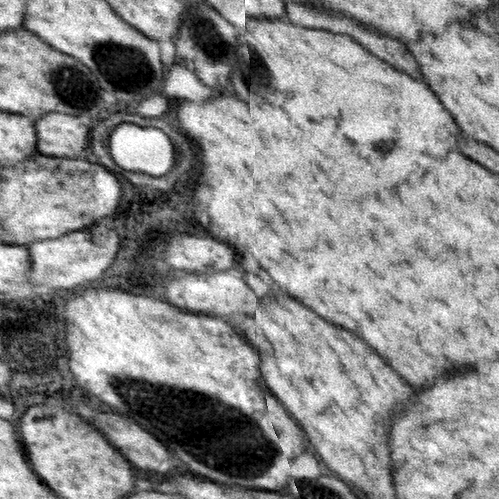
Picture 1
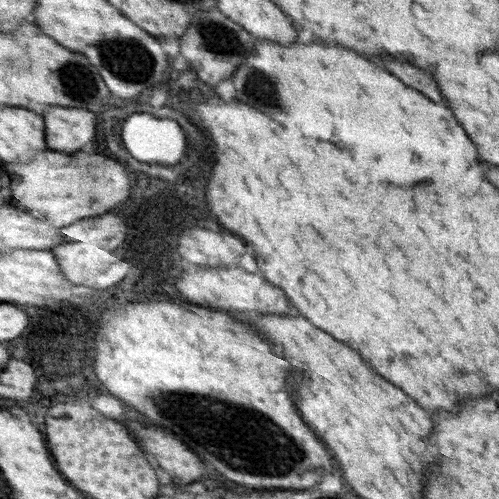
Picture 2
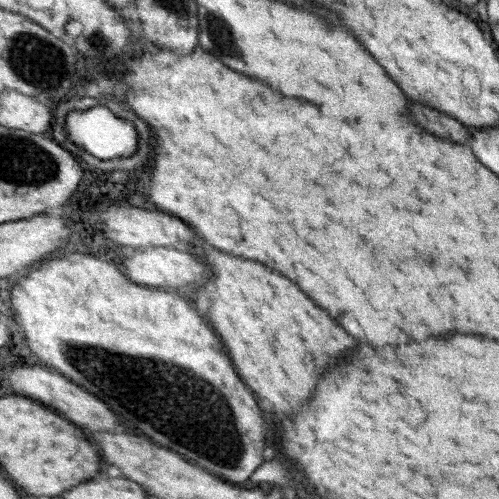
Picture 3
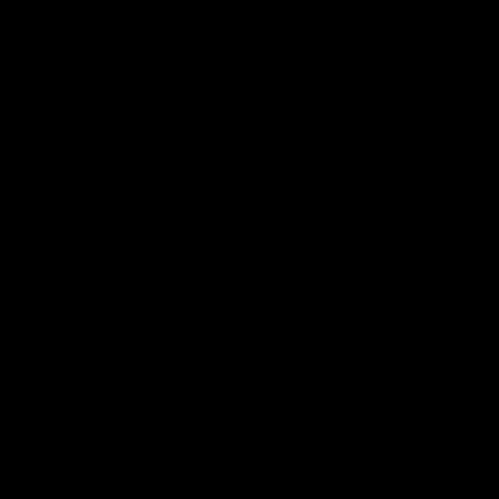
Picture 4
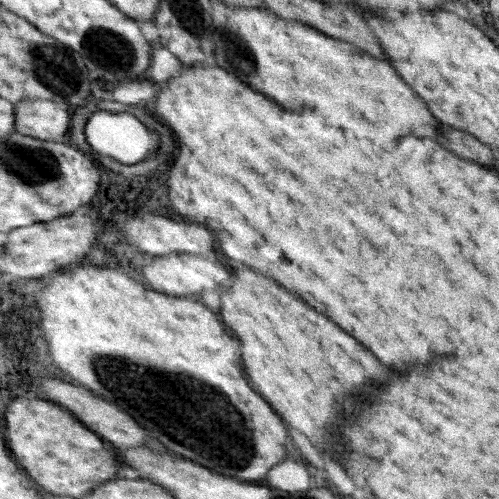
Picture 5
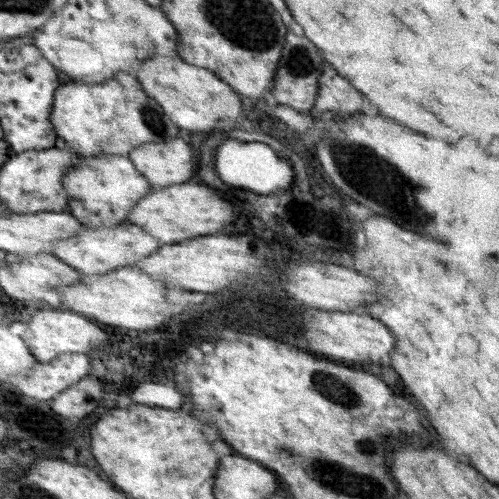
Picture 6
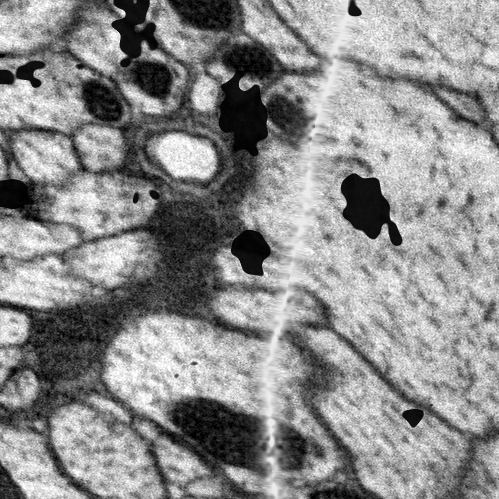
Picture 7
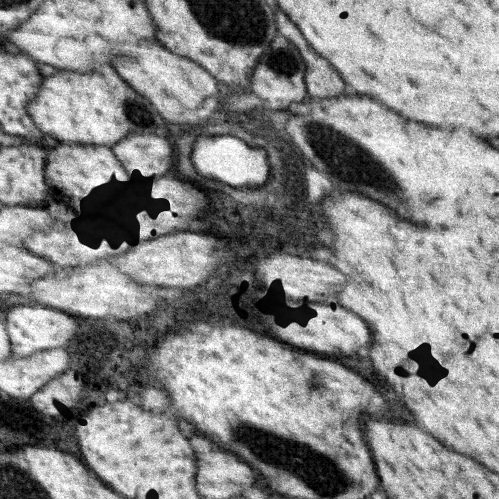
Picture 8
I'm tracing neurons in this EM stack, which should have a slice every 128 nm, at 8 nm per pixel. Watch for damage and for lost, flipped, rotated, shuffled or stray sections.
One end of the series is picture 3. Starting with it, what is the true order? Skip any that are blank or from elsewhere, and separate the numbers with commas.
3, 5, 1, 2, 7, 8, 6

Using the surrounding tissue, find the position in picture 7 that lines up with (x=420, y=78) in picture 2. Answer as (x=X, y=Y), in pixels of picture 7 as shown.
(x=431, y=78)

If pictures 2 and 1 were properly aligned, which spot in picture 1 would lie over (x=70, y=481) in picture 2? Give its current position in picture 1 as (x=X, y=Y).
(x=61, y=484)

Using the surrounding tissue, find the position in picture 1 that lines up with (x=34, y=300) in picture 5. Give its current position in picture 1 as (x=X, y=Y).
(x=35, y=309)

